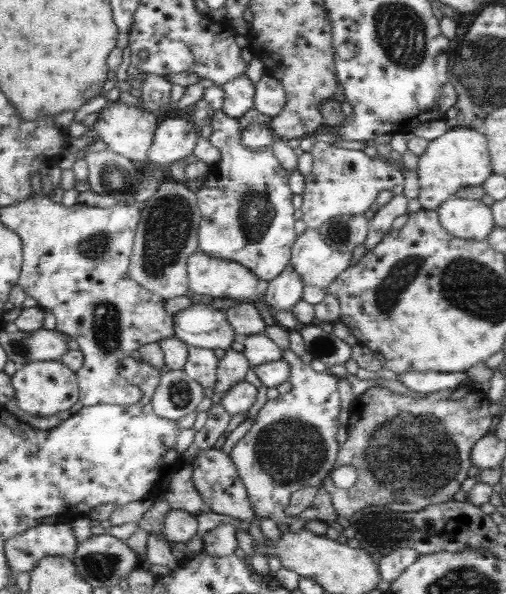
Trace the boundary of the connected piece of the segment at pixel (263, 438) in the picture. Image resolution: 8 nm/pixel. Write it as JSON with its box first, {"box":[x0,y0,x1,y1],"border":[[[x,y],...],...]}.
{"box":[229,349,341,525],"border":[[[290,349],[282,351],[282,358],[290,363],[288,381],[292,383],[292,390],[265,404],[252,428],[232,448],[229,458],[237,468],[258,518],[267,517],[276,525],[295,523],[298,517],[284,513],[290,495],[306,486],[316,486],[320,512],[314,511],[314,520],[335,522],[339,515],[322,483],[334,469],[340,447],[336,439],[341,427],[338,419],[341,411],[340,378],[328,370],[317,372]]]}

